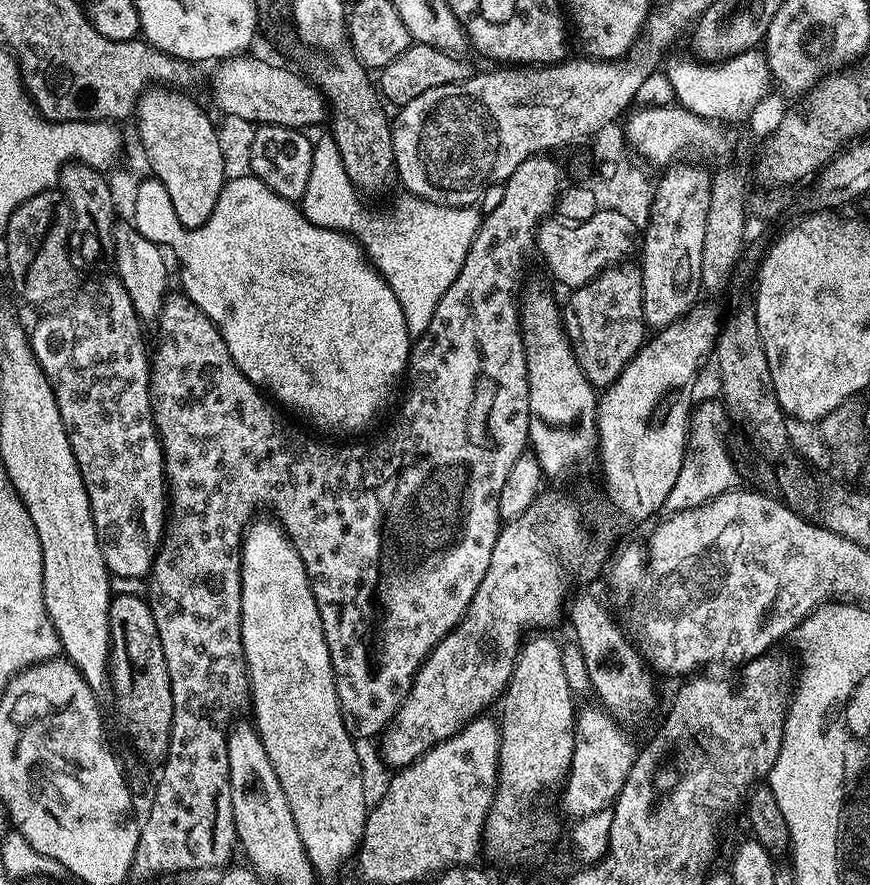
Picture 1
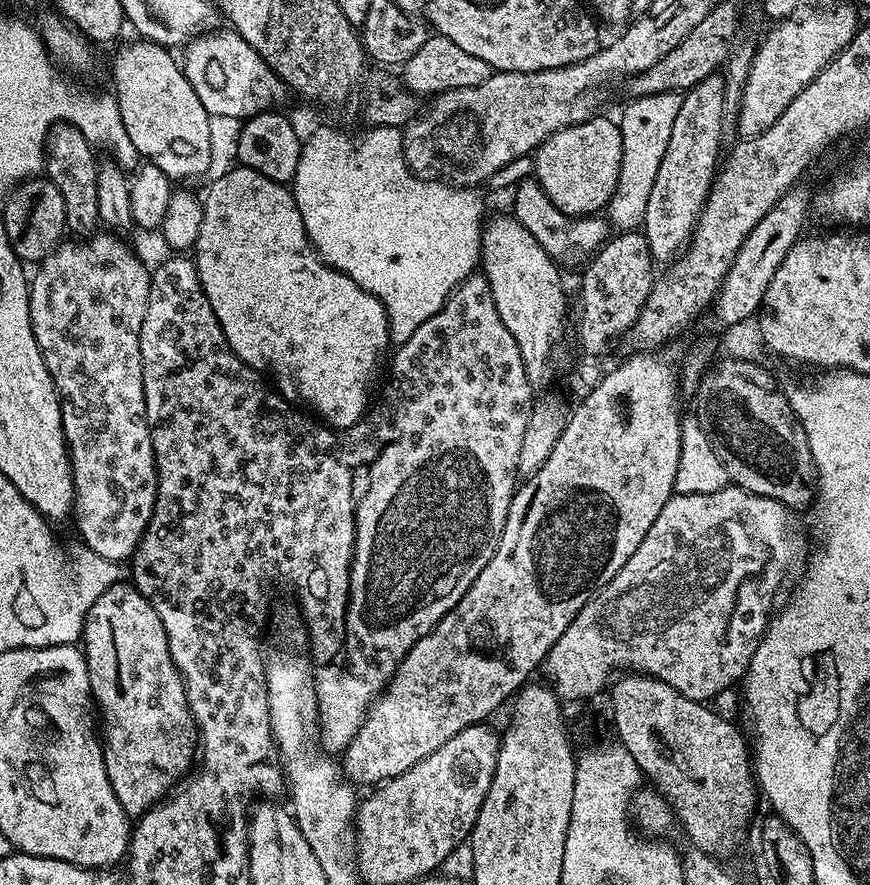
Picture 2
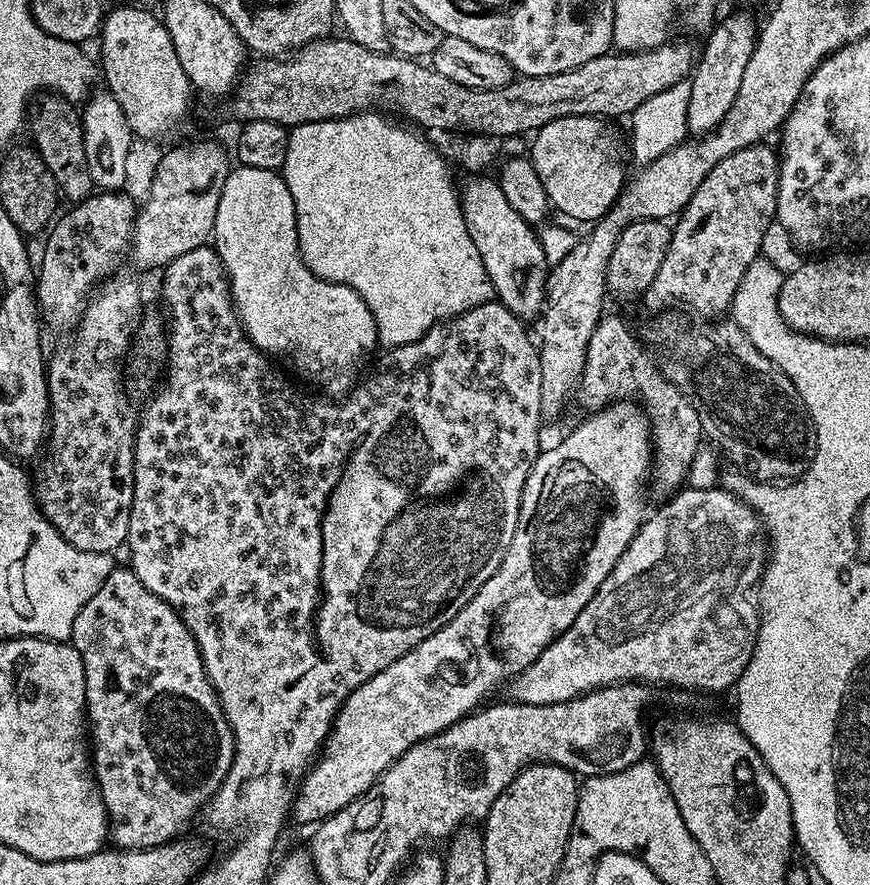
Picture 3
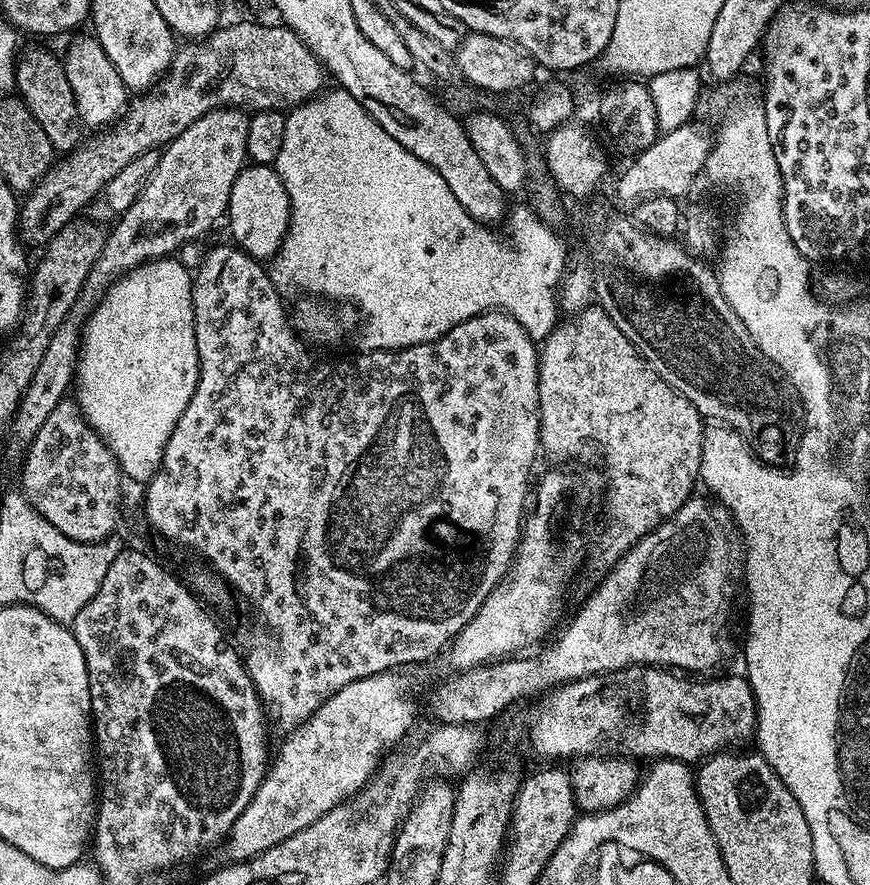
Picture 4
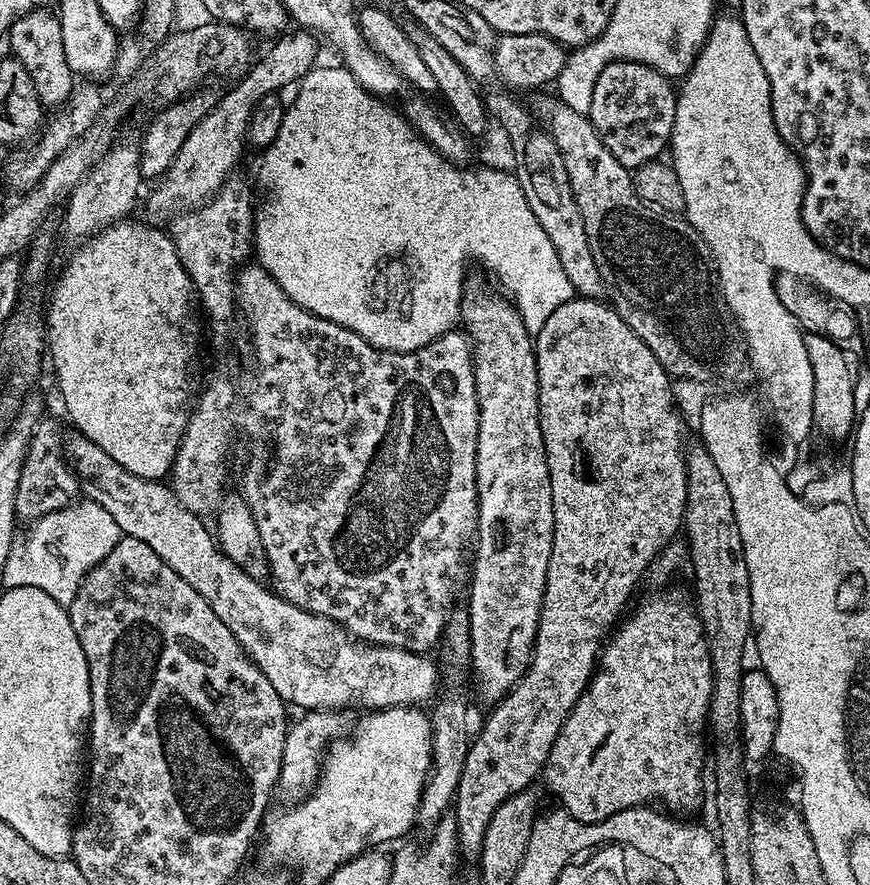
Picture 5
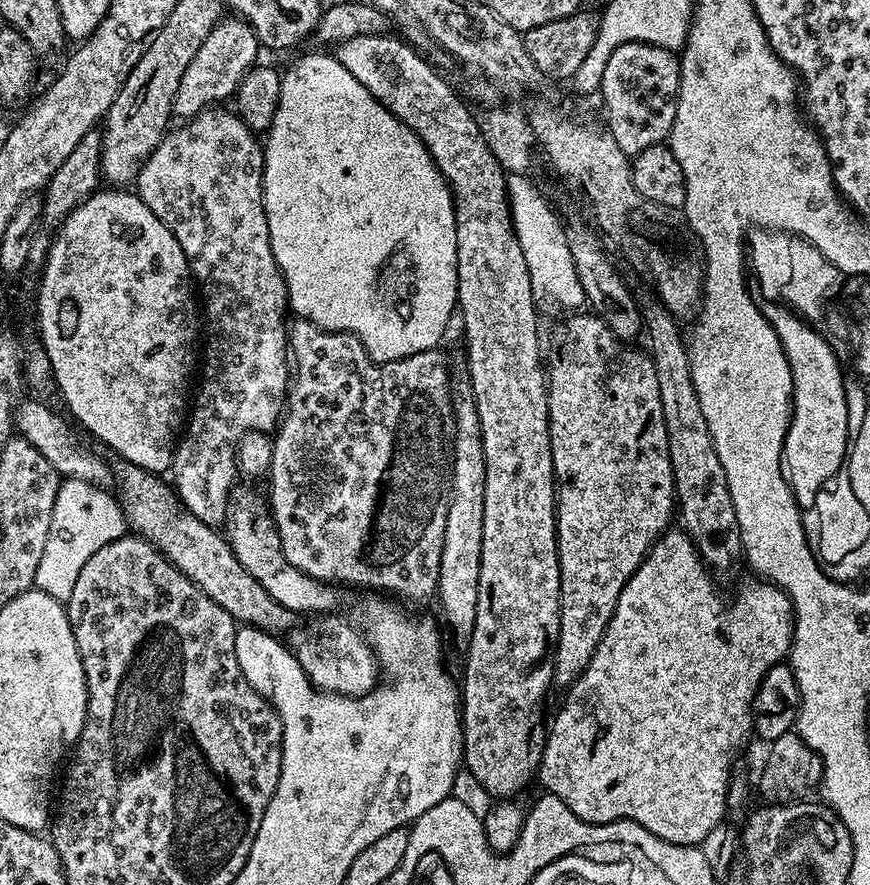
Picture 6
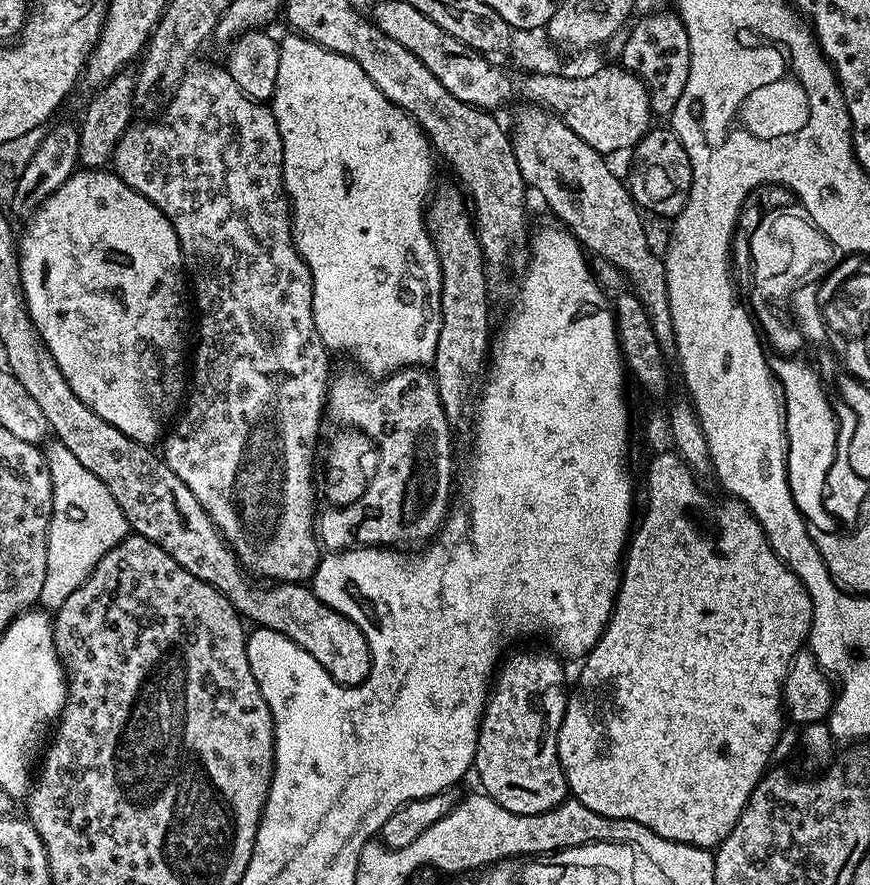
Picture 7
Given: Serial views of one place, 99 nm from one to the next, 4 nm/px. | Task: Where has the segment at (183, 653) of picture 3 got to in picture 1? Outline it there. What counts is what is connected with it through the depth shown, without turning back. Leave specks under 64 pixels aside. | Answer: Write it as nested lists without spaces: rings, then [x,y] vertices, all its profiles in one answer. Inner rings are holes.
[[[136,594],[113,595],[110,606],[110,638],[112,639],[112,659],[110,661],[110,692],[116,695],[116,712],[136,747],[136,752],[144,760],[159,765],[168,754],[168,739],[172,733],[172,691],[170,674],[166,670],[166,658],[162,654],[160,631],[152,617],[147,599],[139,600]]]

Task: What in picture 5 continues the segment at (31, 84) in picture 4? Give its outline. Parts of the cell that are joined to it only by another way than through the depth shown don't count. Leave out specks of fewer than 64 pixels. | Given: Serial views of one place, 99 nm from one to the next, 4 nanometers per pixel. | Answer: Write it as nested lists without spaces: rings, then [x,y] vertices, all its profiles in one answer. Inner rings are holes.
[[[33,10],[25,12],[23,16],[17,16],[8,28],[6,43],[12,47],[11,55],[15,60],[26,66],[30,79],[34,82],[34,90],[38,90],[41,105],[45,109],[56,110],[67,105],[72,97],[74,74],[66,62],[66,50],[62,47],[62,26],[59,15],[55,11],[40,11]]]

